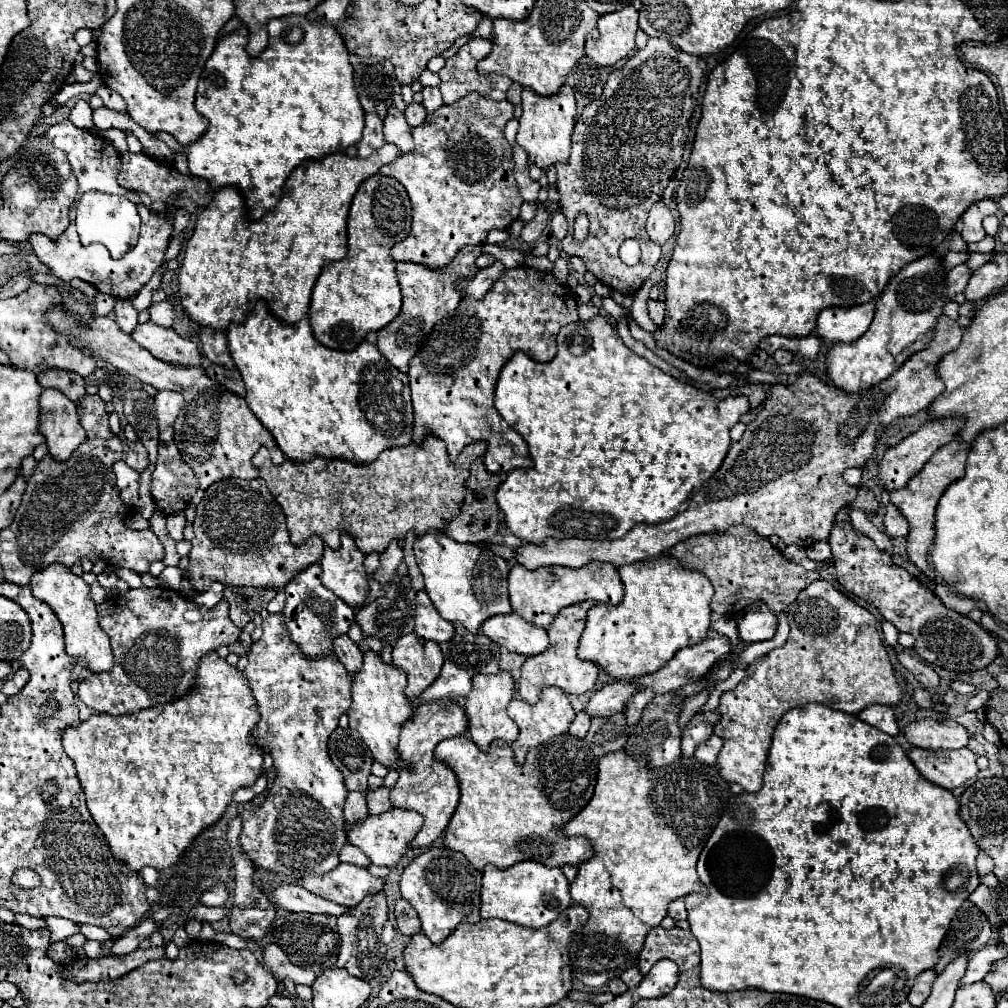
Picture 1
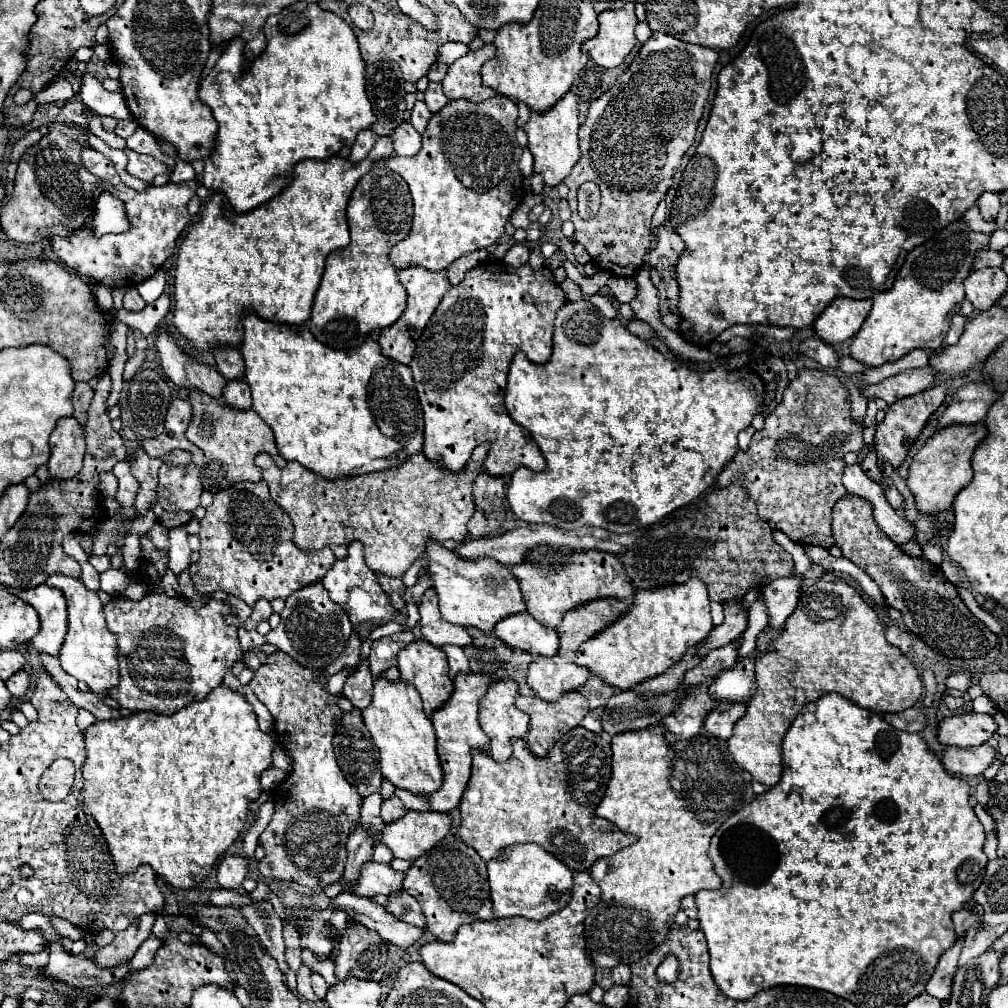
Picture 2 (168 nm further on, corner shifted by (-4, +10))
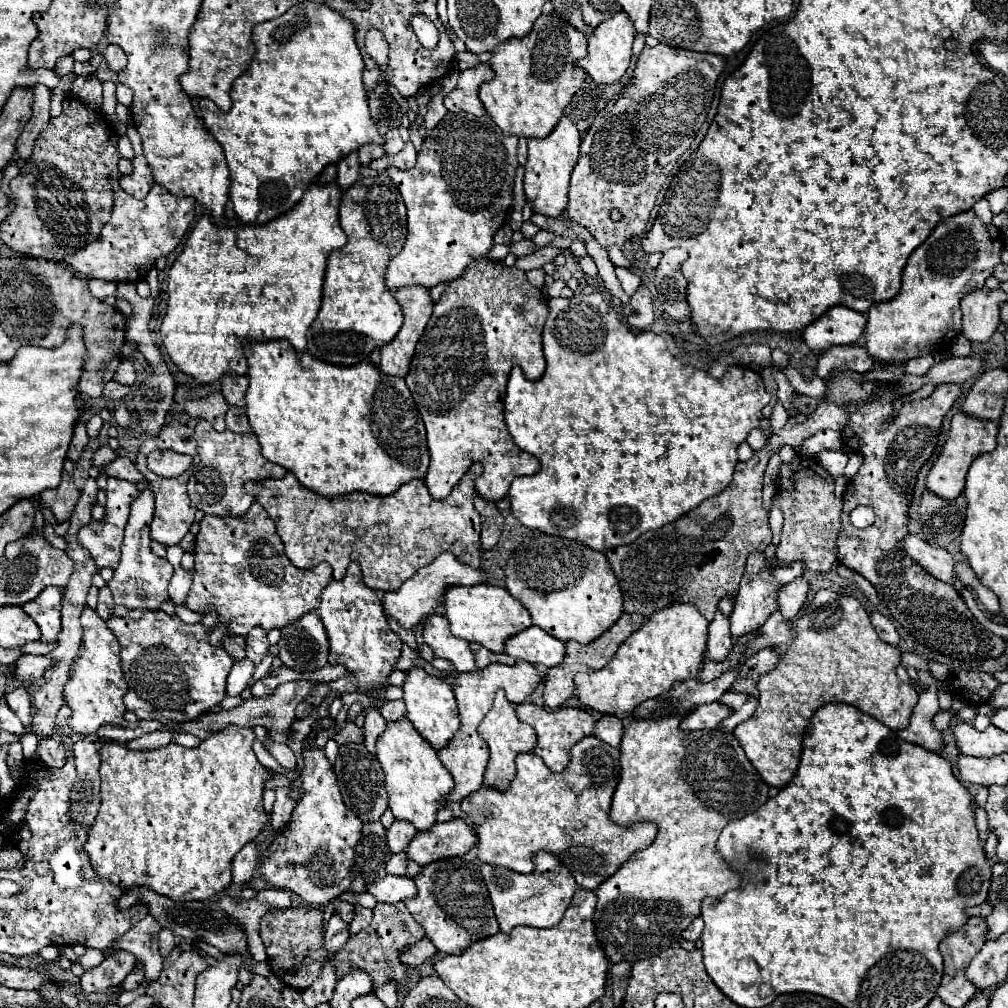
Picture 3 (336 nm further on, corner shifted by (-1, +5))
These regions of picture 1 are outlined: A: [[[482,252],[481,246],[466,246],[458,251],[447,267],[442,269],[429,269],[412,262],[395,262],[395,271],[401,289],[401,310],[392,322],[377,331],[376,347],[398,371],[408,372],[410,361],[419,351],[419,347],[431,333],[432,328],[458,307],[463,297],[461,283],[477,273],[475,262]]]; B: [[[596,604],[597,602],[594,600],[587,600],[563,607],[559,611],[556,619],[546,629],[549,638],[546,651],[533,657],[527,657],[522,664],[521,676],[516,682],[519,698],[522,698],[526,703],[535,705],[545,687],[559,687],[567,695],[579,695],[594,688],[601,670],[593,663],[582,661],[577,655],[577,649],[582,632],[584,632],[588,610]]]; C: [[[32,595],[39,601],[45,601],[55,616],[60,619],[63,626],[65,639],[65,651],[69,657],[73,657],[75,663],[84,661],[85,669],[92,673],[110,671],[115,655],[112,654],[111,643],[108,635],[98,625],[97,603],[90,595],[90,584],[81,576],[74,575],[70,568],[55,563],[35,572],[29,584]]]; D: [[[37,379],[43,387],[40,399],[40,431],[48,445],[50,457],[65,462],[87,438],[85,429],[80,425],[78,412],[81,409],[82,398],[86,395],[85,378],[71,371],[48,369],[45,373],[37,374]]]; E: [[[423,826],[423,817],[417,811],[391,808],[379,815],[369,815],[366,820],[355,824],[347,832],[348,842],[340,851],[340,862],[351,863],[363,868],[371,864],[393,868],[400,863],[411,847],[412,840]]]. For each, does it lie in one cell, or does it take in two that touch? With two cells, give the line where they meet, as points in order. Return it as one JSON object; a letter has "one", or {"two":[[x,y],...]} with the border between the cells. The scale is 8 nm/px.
{"A":"one","B":"one","C":"one","D":{"two":[[43,388],[49,387],[59,390],[74,404],[77,411]]},"E":{"two":[[347,842],[357,846],[371,863]]}}

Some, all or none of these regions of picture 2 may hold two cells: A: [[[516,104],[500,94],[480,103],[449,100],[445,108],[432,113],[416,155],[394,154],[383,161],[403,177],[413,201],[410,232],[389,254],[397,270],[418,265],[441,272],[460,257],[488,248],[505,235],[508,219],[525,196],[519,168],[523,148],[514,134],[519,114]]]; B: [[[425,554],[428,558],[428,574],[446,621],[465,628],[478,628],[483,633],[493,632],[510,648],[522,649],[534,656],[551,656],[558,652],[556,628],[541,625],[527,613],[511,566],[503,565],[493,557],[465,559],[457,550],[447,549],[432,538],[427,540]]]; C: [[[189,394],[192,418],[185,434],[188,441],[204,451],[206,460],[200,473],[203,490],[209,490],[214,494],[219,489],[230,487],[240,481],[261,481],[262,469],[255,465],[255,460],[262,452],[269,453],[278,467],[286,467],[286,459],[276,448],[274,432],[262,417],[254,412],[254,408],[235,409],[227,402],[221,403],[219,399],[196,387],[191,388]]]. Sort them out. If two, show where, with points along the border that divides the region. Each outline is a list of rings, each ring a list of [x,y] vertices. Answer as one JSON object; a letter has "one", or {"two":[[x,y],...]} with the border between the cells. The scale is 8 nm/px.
{"A":"one","B":{"two":[[525,611],[504,616],[493,627],[493,631]]},"C":"one"}

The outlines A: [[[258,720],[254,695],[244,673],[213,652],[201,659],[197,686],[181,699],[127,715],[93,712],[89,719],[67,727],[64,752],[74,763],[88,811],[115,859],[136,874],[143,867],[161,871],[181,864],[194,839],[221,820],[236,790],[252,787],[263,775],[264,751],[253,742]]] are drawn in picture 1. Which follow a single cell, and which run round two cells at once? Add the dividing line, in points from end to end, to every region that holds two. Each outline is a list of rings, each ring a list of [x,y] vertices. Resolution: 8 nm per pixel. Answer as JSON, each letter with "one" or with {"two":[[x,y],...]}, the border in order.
{"A":"one"}

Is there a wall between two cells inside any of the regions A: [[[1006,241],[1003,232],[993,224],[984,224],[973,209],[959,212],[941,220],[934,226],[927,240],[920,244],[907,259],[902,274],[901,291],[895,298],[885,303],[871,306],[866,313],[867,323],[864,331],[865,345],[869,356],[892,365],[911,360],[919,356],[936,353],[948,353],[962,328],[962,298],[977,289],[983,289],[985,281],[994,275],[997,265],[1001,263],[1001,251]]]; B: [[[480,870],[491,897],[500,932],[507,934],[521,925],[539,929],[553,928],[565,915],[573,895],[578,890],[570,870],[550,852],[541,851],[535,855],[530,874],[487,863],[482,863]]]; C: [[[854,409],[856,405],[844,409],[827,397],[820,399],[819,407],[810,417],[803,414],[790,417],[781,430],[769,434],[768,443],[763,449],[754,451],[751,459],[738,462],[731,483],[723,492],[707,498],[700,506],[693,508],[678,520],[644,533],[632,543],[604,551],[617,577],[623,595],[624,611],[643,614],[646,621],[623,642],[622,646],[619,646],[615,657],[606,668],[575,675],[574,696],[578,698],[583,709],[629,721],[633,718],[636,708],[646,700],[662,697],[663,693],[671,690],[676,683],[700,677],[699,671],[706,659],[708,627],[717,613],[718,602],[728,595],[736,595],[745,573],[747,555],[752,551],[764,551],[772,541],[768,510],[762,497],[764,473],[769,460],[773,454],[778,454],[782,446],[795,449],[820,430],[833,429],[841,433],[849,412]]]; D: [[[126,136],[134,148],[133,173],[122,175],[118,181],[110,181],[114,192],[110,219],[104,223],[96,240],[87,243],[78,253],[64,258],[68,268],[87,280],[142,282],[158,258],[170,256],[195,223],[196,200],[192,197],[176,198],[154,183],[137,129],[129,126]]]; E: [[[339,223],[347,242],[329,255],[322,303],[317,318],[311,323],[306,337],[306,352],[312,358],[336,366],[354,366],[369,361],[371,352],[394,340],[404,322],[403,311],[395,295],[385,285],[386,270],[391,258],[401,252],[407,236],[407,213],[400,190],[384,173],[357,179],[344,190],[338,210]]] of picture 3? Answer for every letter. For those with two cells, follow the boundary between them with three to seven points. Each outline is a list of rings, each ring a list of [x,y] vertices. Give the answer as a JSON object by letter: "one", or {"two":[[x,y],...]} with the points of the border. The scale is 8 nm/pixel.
{"A":"one","B":"one","C":{"two":[[646,619],[659,609],[663,609],[673,603],[684,602],[692,604],[709,621]]},"D":{"two":[[118,181],[122,189],[137,199],[142,199],[146,195],[153,182]]},"E":"one"}

